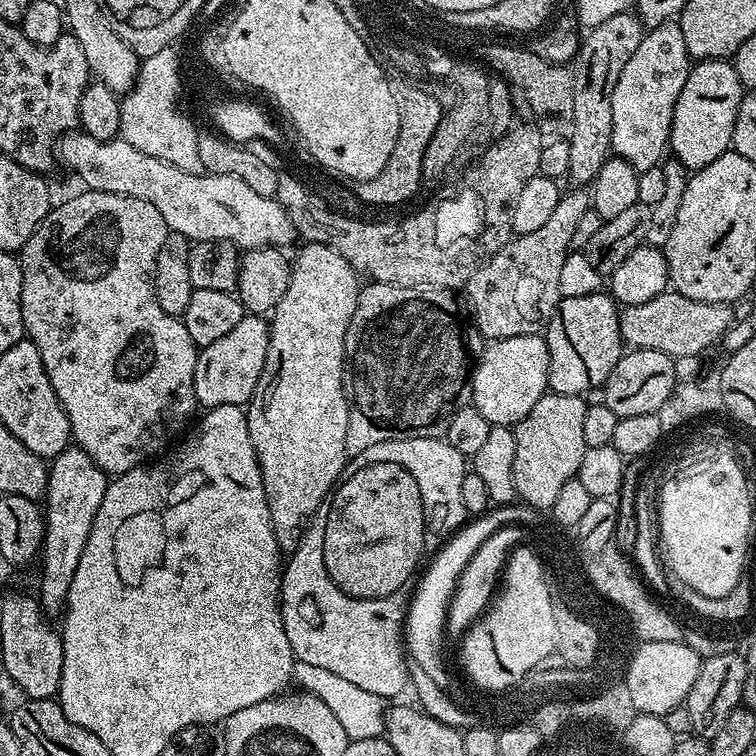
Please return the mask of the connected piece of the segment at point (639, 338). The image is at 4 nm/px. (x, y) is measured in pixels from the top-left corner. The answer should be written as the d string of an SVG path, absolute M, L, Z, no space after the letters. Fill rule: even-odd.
M665 290L650 302L627 305L620 314L620 338L629 349L649 348L662 354L679 358L681 356L703 357L707 348L723 341L734 323L733 309L727 304L694 302L681 292Z

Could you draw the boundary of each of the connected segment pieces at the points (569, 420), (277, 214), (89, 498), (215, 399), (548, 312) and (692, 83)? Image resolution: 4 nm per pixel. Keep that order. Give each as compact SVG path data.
M547 391L534 407L530 414L522 418L520 423L515 425L517 450L514 454L514 486L516 495L527 507L537 510L551 510L554 506L554 498L566 486L566 482L576 479L578 466L582 466L582 454L587 450L586 438L582 438L582 422L586 418L588 405L584 402L583 396L574 394L558 394L554 391Z
M83 130L64 133L58 141L58 156L70 171L76 172L85 189L93 192L122 194L150 202L162 214L169 232L177 232L190 242L198 240L231 240L237 249L278 248L287 249L292 239L297 239L286 210L270 196L257 194L242 178L190 174L150 158L142 150L134 150L130 142L119 138L99 140Z
M70 446L62 454L51 457L48 464L48 490L42 498L44 513L44 547L40 563L40 592L38 599L45 613L59 613L68 602L70 582L74 582L74 570L86 550L86 538L90 538L90 526L98 518L98 506L106 498L110 477L87 456L82 449Z
M246 314L230 334L218 338L218 342L210 342L210 346L199 349L194 370L194 394L197 405L201 409L217 408L227 404L247 405L258 386L258 378L262 378L262 366L266 366L266 350L268 349L268 330L270 324L264 316Z
M584 190L565 191L561 195L554 214L550 214L546 226L531 234L522 234L509 239L507 244L489 258L472 277L468 279L466 293L472 307L472 320L485 336L485 341L535 336L543 333L562 299L558 290L558 277L562 262L572 248L574 230L582 214L590 211L590 196Z
M701 60L688 70L686 86L678 94L672 119L670 152L685 168L695 170L710 166L714 158L732 148L734 122L738 118L738 106L746 95L740 83L735 63L728 60Z

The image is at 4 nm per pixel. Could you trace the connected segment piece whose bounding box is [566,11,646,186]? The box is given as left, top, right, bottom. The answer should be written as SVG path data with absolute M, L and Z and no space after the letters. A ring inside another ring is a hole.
M626 11L614 14L614 18L606 18L606 22L587 29L586 35L581 39L574 67L571 69L574 90L574 106L570 117L572 133L567 133L566 136L570 146L567 179L576 183L573 185L591 185L598 170L602 170L602 166L610 158L614 126L610 98L614 94L614 86L618 86L618 78L626 62L630 62L630 54L638 50L638 42L642 42L645 31L639 15Z

